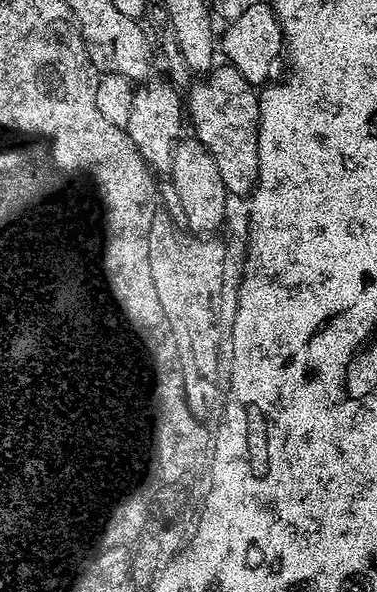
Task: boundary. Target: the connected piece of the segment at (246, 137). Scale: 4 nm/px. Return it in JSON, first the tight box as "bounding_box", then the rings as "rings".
{"bounding_box":[188,63,259,197],"rings":[[[229,63],[219,64],[209,73],[199,76],[188,90],[188,121],[194,124],[193,136],[211,153],[224,187],[232,197],[249,197],[258,184],[258,95],[259,90],[250,85],[248,79],[244,79],[244,75],[240,75],[240,71],[236,71],[236,67]]]}

